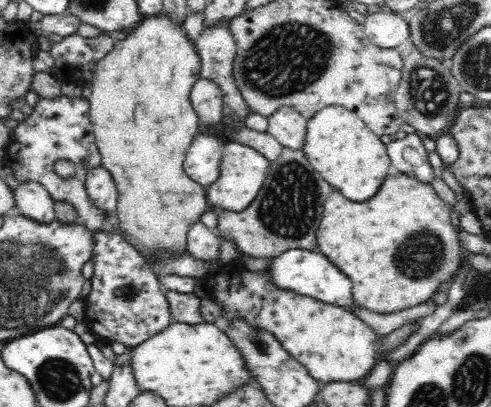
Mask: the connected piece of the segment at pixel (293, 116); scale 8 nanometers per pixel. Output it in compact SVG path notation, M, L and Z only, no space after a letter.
M281 107L268 116L266 131L272 134L281 146L299 150L305 142L307 121L308 119L293 107Z

